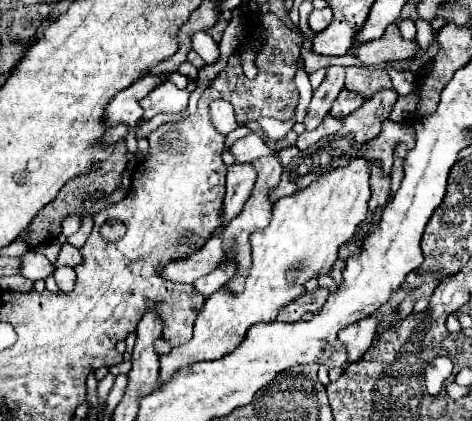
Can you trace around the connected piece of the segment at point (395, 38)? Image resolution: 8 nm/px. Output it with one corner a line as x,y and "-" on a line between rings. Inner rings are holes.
389,25
383,37
361,43
355,47
355,57
363,65
377,65
387,61
401,61
413,57
417,51
415,41
405,41
397,29
397,25

